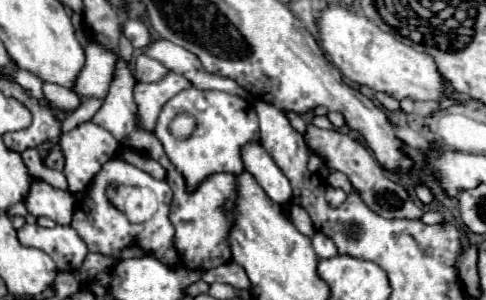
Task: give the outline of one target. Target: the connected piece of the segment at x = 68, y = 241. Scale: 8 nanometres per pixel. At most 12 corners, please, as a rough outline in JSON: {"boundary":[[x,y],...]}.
{"boundary":[[72,226],[18,230],[24,246],[44,250],[56,268],[76,272],[88,254]]}

